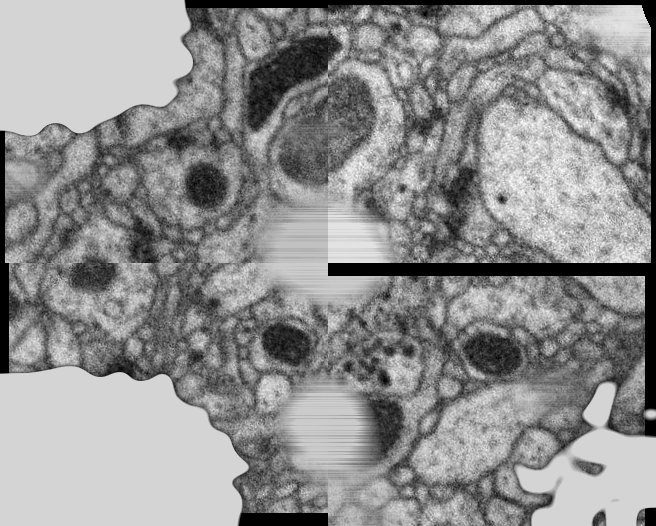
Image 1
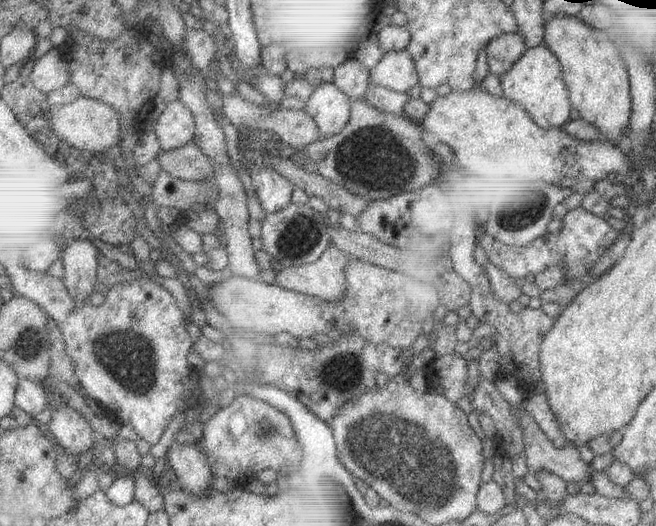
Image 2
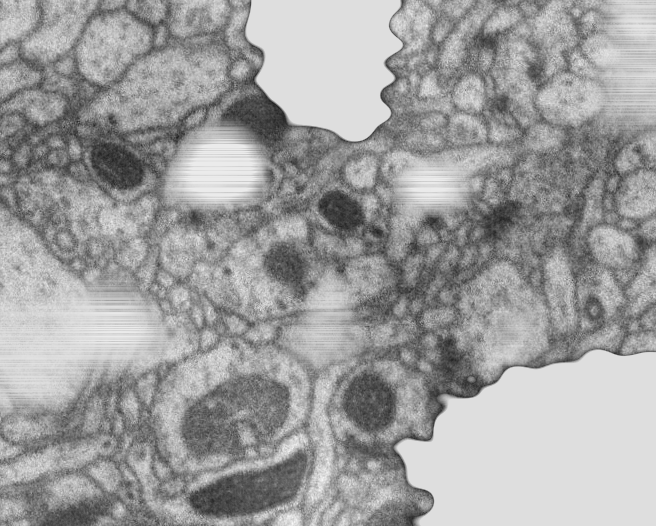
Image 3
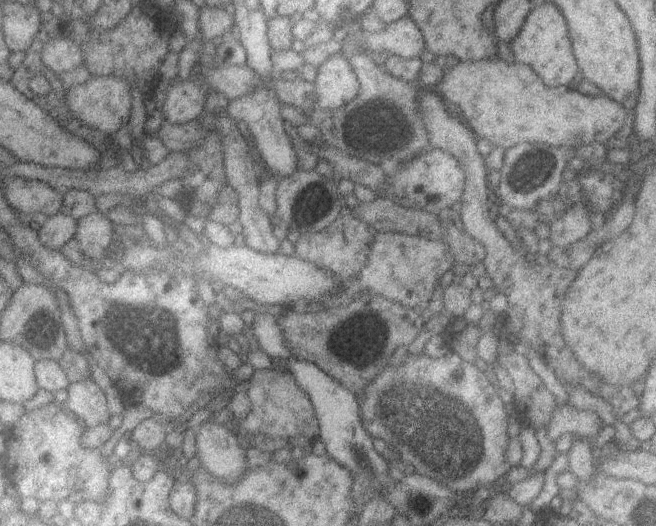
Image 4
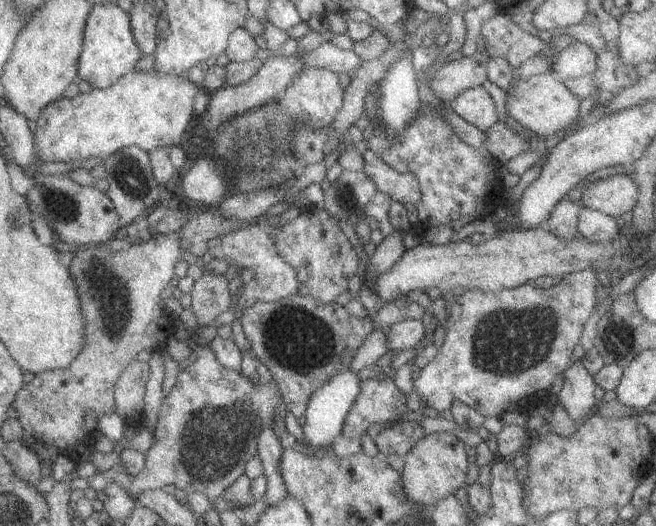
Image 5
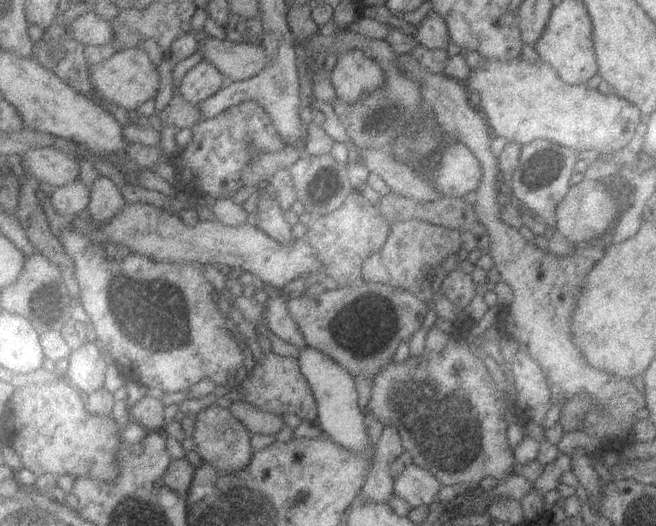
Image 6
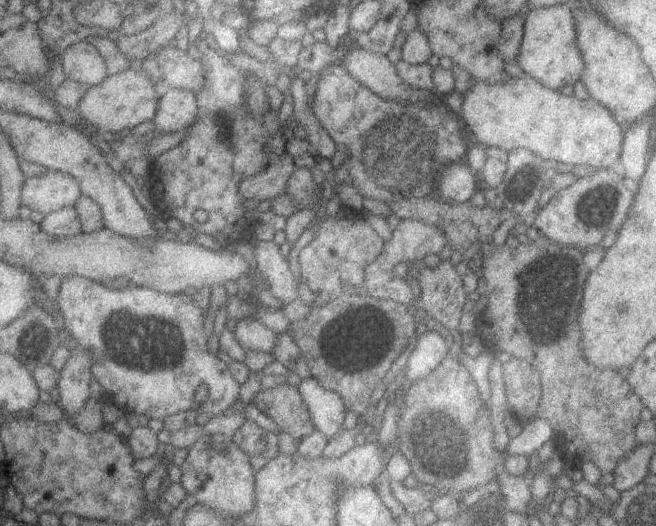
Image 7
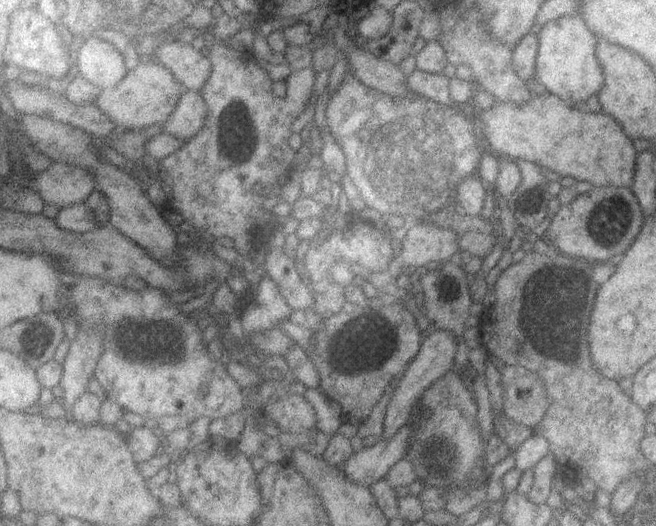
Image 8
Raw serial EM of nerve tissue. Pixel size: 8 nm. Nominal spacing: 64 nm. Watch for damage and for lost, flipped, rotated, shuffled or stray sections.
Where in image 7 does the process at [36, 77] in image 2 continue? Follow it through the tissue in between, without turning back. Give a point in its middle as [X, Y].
[83, 63]

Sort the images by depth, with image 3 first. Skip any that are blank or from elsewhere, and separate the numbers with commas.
3, 1, 2, 4, 6, 5, 7, 8

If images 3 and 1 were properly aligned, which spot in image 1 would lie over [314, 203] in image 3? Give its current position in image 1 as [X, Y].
[313, 342]

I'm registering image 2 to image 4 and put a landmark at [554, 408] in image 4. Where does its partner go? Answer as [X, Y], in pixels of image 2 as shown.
[531, 449]

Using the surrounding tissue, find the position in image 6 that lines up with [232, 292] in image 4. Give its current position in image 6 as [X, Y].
[241, 272]

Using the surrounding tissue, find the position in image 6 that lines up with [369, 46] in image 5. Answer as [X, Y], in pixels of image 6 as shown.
[308, 29]

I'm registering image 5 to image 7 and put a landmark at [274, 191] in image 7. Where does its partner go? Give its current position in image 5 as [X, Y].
[381, 191]

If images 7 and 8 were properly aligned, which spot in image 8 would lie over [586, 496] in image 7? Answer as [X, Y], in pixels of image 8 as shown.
[586, 509]

